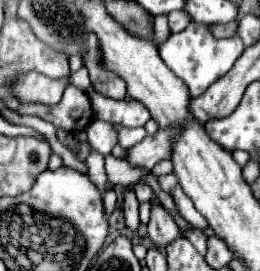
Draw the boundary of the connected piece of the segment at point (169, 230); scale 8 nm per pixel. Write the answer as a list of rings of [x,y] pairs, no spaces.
[[[152,202],[150,222],[148,222],[148,236],[156,246],[166,246],[166,244],[170,244],[170,240],[180,236],[180,228],[176,226],[174,218],[158,202]]]

